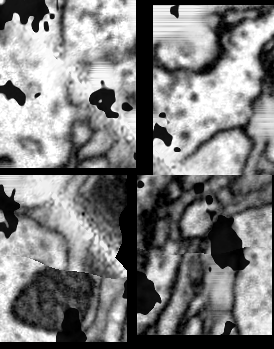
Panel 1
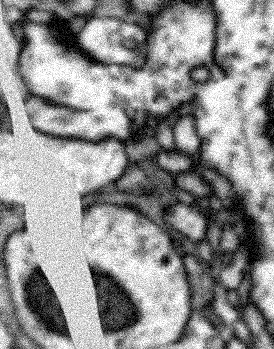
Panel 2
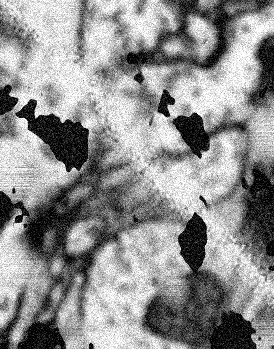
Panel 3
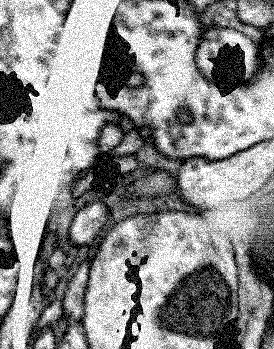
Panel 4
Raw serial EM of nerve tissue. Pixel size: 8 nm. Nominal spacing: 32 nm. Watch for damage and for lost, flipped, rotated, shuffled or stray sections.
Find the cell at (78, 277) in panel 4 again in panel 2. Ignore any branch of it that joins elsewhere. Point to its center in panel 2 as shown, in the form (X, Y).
(198, 275)

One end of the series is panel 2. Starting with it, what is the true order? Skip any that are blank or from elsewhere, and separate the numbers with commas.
2, 4, 1, 3

